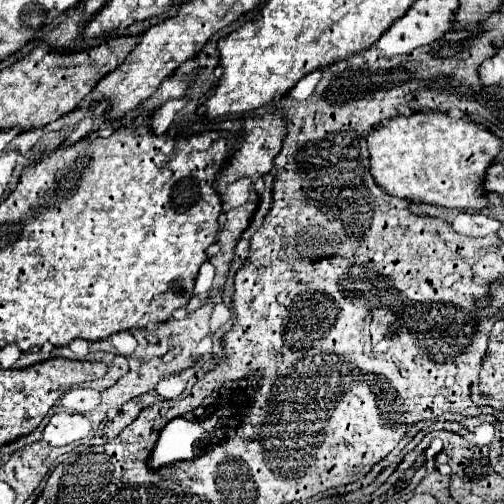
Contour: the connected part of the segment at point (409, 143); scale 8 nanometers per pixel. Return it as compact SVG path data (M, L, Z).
M415 112L411 116L397 116L387 126L373 130L367 136L367 146L371 154L371 174L375 182L391 196L407 198L413 202L431 202L445 208L485 208L487 192L483 190L483 180L489 166L501 152L503 140L491 134L477 122L455 120L447 114L427 114Z

